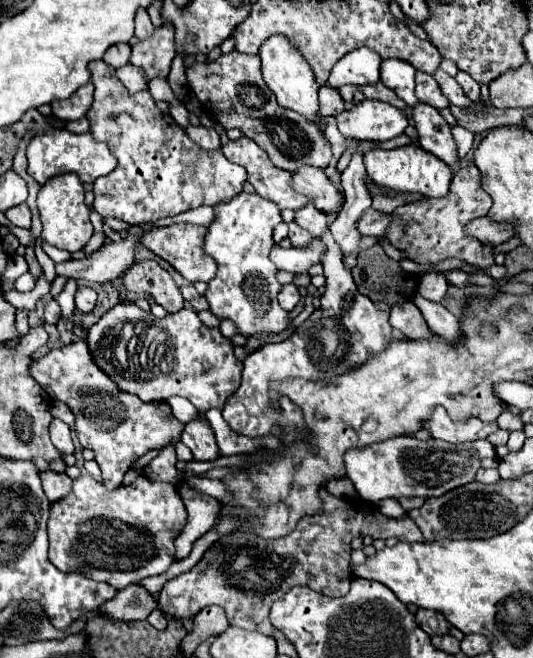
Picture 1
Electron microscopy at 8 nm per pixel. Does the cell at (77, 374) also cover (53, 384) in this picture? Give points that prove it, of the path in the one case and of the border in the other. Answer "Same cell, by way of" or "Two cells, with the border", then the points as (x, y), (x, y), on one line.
Same cell, by way of (65, 385)

